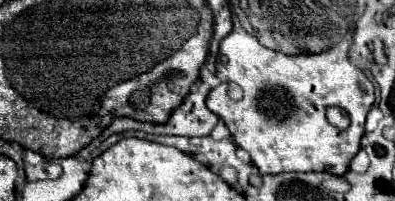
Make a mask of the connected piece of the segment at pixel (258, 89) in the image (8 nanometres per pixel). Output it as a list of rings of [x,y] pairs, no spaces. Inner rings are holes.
[[[238,19],[232,21],[232,31],[220,41],[220,53],[228,57],[228,63],[216,65],[216,75],[222,79],[218,87],[214,87],[206,99],[206,105],[224,119],[230,135],[238,147],[248,151],[252,163],[260,169],[262,175],[268,173],[284,173],[284,171],[328,171],[332,175],[344,175],[350,169],[352,157],[360,151],[360,139],[364,135],[366,113],[374,103],[374,85],[364,75],[362,69],[354,67],[348,59],[348,51],[352,45],[352,33],[346,33],[342,41],[334,41],[332,49],[312,55],[286,55],[280,51],[266,49],[258,43],[258,39],[246,33]],[[228,83],[236,83],[242,87],[244,97],[234,101],[228,97]],[[328,107],[344,109],[352,123],[350,129],[338,129],[326,119]]]

